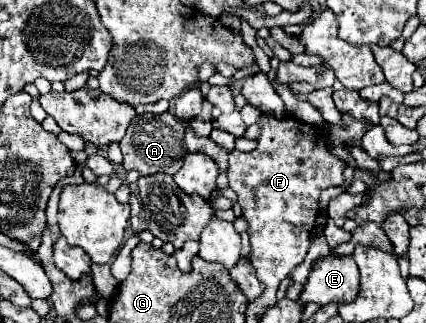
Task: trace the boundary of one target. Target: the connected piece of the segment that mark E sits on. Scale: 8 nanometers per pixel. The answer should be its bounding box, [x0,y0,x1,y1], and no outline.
[301,255,359,305]

